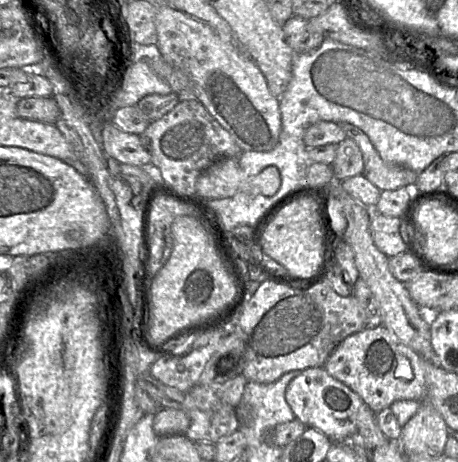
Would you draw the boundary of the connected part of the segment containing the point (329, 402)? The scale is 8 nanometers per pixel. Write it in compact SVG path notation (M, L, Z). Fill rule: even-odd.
M323 367L303 370L288 384L285 397L297 419L306 427L319 430L332 441L348 441L358 430L358 413L364 401L355 391L332 377Z

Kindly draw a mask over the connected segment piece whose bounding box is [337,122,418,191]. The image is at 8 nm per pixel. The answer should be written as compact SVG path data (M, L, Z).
M346 122L337 124L360 148L364 162L363 175L380 191L415 185L417 172L384 161L369 137L360 128Z

